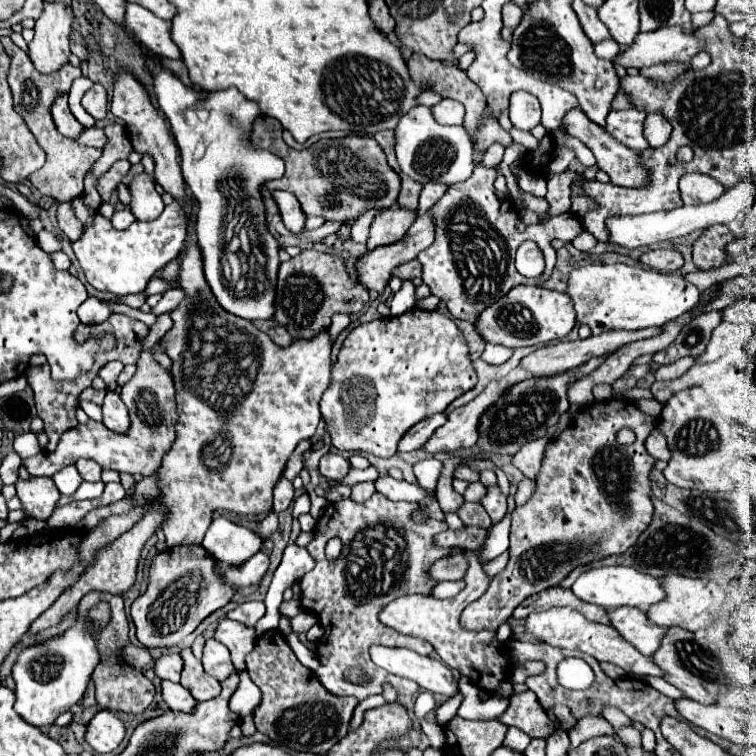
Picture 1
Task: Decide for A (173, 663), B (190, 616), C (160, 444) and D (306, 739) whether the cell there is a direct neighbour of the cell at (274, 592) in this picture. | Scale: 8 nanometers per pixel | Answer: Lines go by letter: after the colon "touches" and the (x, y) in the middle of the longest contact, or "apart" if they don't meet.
A: apart
B: apart
C: apart
D: touches (266, 631)

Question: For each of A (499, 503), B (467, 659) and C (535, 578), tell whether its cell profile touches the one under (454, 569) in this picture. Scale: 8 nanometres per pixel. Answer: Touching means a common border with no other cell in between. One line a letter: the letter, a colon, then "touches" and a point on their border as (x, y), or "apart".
A: apart
B: touches (466, 565)
C: apart

